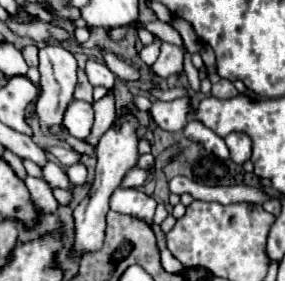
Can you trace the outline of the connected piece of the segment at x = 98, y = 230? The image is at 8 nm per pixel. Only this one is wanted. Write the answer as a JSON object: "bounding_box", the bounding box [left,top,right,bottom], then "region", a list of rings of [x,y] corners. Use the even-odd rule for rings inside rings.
{"bounding_box":[72,108,138,256],"region":[[[124,108],[124,114],[118,116],[116,124],[120,124],[120,130],[112,126],[102,140],[98,142],[96,156],[98,156],[98,166],[96,166],[96,178],[92,182],[92,188],[88,196],[74,208],[74,248],[72,256],[84,256],[88,252],[96,252],[102,248],[104,242],[104,230],[106,230],[106,212],[110,210],[110,196],[114,190],[120,186],[124,174],[136,166],[138,162],[138,138],[136,138],[136,118],[130,116],[130,110]]]}

